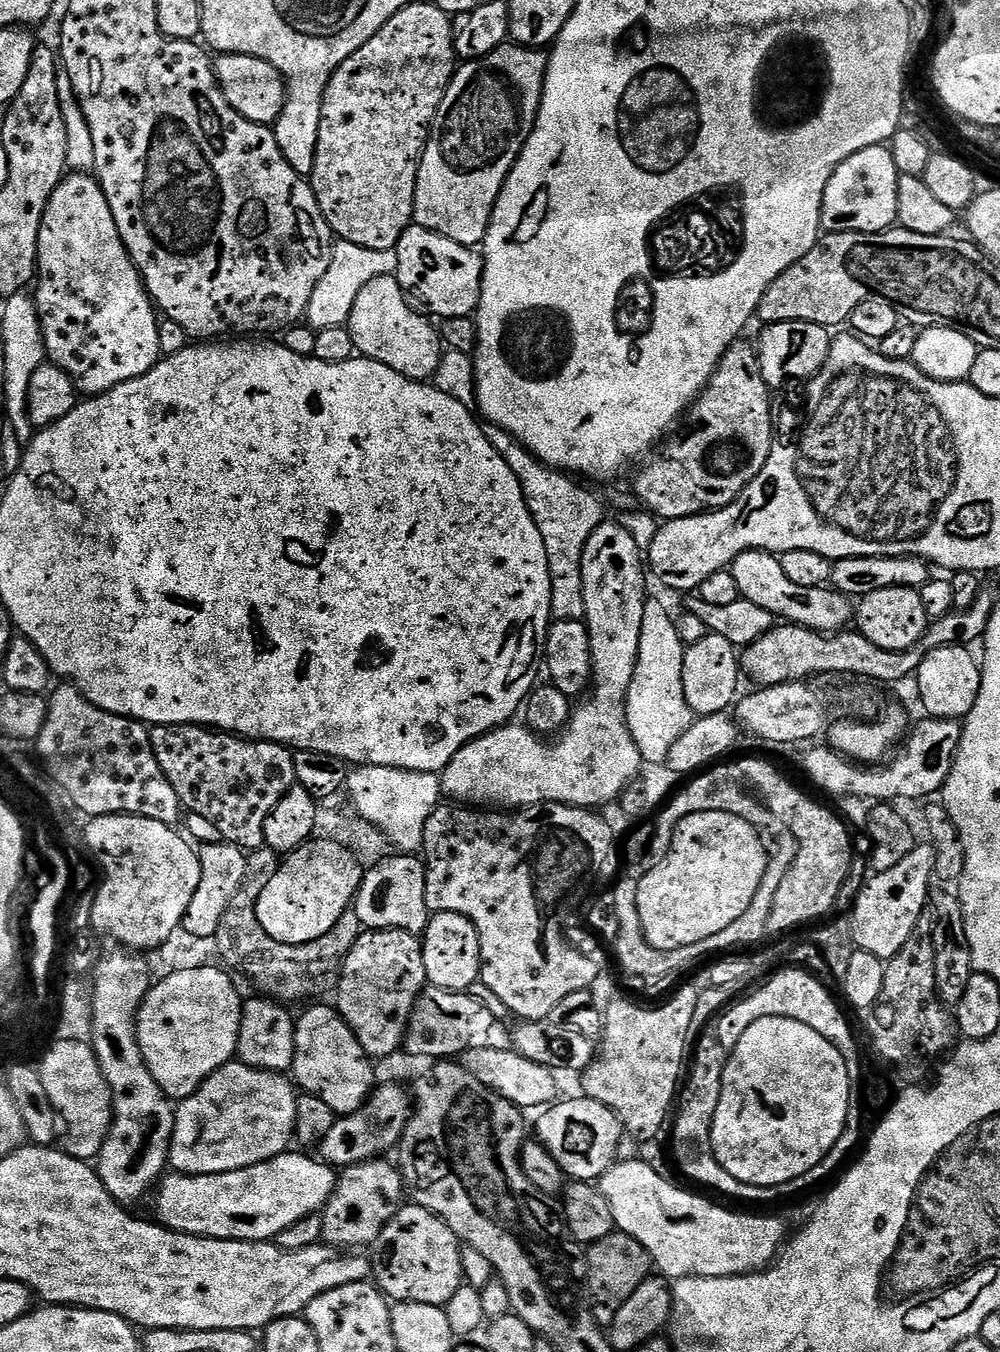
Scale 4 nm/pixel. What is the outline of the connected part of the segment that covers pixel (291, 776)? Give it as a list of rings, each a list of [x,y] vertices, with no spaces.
[[[158,724],[151,729],[150,735],[152,737],[152,749],[158,758],[158,766],[162,766],[162,774],[166,774],[170,786],[174,786],[174,794],[178,794],[181,805],[188,812],[202,814],[202,818],[207,818],[214,826],[218,826],[221,837],[227,843],[237,844],[239,848],[245,850],[265,847],[264,827],[266,826],[266,818],[274,810],[274,806],[278,806],[278,802],[282,802],[282,798],[296,784],[296,771],[292,761],[293,749],[283,744],[274,744],[271,740],[249,740],[243,736],[213,730],[199,724]]]

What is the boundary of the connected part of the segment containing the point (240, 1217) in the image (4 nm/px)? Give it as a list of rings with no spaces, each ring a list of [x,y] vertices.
[[[289,1150],[258,1166],[233,1172],[209,1176],[165,1175],[154,1192],[155,1219],[170,1230],[191,1236],[209,1236],[215,1240],[275,1241],[276,1235],[294,1226],[294,1222],[319,1213],[332,1197],[337,1173],[327,1163],[316,1160]]]

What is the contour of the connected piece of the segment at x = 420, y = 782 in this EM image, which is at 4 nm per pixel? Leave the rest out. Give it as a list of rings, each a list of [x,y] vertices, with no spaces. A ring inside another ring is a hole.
[[[365,764],[348,773],[346,796],[357,815],[374,825],[389,845],[397,844],[404,854],[416,854],[424,847],[424,827],[442,800],[440,776],[435,772],[411,772]]]

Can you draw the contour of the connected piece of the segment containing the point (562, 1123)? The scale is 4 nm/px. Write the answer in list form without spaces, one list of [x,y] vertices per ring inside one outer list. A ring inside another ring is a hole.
[[[561,1099],[545,1107],[539,1113],[541,1116],[536,1124],[535,1135],[540,1143],[546,1146],[546,1150],[550,1150],[554,1162],[562,1166],[565,1177],[576,1182],[596,1182],[607,1168],[617,1163],[621,1155],[620,1139],[625,1139],[626,1133],[621,1120],[606,1106],[602,1106],[602,1102],[579,1099]]]

